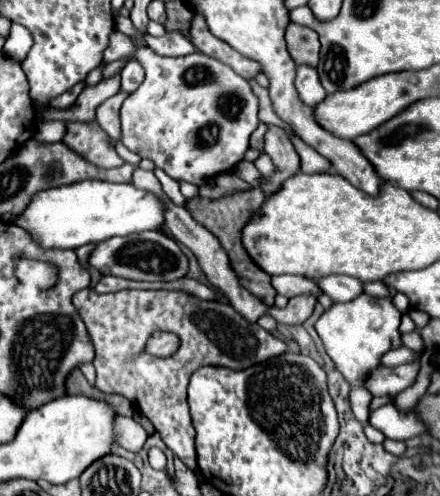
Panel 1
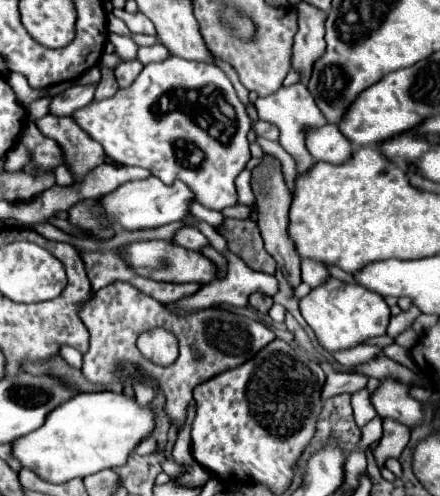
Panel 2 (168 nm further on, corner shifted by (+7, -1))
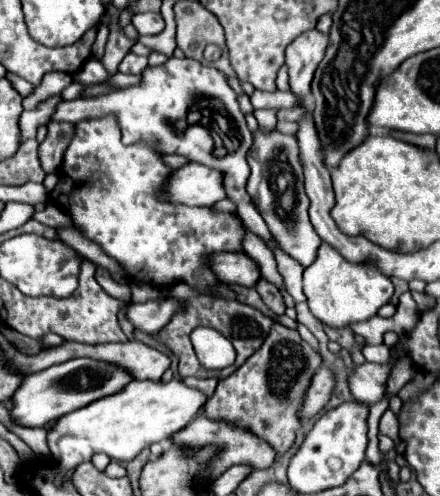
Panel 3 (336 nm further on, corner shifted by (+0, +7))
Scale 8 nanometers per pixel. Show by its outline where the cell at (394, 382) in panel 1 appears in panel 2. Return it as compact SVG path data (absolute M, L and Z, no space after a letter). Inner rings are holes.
M327 372L327 380L323 384L323 390L321 390L321 396L323 400L331 398L331 396L337 396L337 394L353 394L357 392L359 388L367 386L367 376L361 376L361 374L345 374L345 372Z

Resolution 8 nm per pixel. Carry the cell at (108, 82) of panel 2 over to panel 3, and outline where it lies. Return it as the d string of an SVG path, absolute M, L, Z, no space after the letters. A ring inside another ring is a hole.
M110 6L108 12L112 14L114 20L110 24L110 38L108 38L108 44L106 44L106 52L102 56L102 64L108 70L108 74L116 74L118 72L118 64L130 52L130 46L134 42L128 40L122 30L118 30L118 26L116 26L116 22L118 22L118 10L114 6Z

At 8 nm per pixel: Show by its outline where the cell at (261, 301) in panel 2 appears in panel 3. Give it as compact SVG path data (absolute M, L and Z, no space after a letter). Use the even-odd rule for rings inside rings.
M261 277L256 283L255 289L261 296L262 300L264 300L264 304L266 304L274 314L278 314L278 316L284 314L284 310L286 310L284 300L282 300L281 293L273 284Z

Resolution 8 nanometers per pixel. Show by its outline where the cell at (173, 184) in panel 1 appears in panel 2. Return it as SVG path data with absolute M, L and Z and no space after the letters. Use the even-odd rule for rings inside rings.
M197 222L193 224L197 226L211 242L213 248L217 248L217 252L221 250L223 256L227 256L227 276L223 280L217 280L217 282L209 282L205 286L201 286L201 290L193 296L187 296L185 300L177 300L173 304L165 304L165 308L169 312L173 312L175 316L189 316L193 312L199 312L199 310L205 310L205 308L215 308L215 306L221 306L221 304L229 304L229 306L235 306L235 308L243 308L248 305L249 294L253 292L263 292L267 296L273 296L277 292L277 280L271 276L271 274L265 274L265 272L255 272L251 270L239 256L233 256L233 252L229 252L227 244L225 244L225 238L221 238L207 222Z

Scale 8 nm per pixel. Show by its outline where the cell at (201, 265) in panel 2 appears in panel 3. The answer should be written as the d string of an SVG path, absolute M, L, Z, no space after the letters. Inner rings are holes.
M216 252L208 258L208 266L224 284L254 286L260 278L258 264L240 252Z

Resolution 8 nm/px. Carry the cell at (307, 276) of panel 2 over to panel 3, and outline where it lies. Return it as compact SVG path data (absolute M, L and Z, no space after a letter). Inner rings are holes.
M258 130L254 134L254 146L248 152L248 164L250 164L250 178L246 184L248 194L252 196L252 204L268 224L272 236L278 240L278 244L292 256L314 256L312 250L308 252L296 252L296 242L314 242L314 248L318 250L320 236L316 236L310 220L308 220L308 196L304 192L304 174L298 162L298 148L294 136L284 136L276 130L262 132Z

